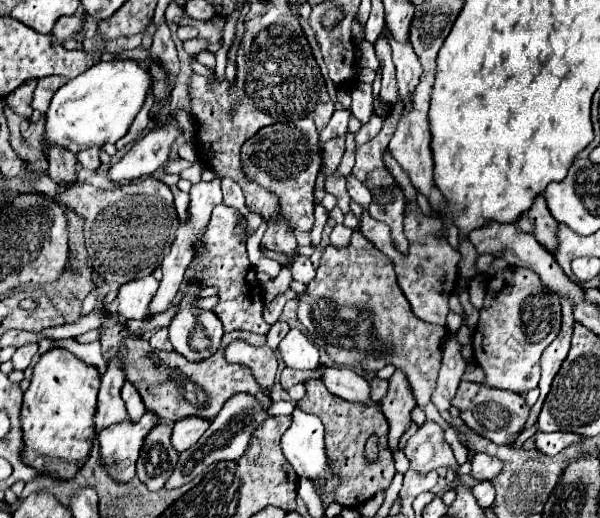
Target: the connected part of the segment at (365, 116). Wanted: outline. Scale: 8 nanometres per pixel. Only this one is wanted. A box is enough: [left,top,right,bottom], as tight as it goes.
[350,81,372,123]

